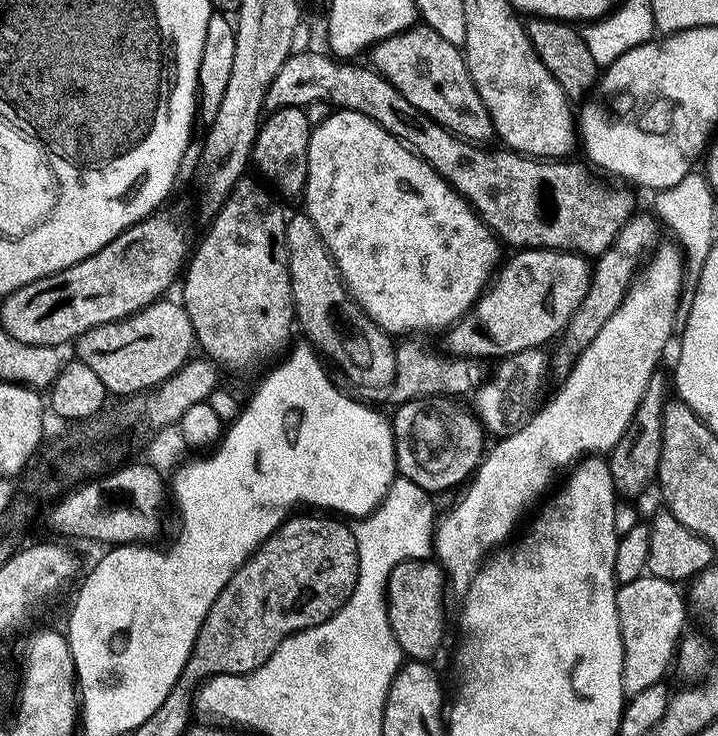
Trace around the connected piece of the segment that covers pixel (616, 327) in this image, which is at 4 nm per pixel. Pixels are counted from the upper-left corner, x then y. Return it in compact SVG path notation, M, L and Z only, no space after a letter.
M661 243L629 288L628 299L621 304L618 314L614 314L614 318L602 326L602 334L594 338L592 345L579 353L577 360L580 361L573 366L564 389L533 420L531 417L519 431L497 443L500 445L487 453L484 463L467 485L468 496L462 497L460 505L445 520L443 517L439 521L434 537L435 559L444 569L451 587L453 584L460 594L467 593L489 557L517 535L516 527L520 519L527 514L528 507L551 486L552 479L559 472L567 473L577 462L593 454L611 454L618 442L622 442L634 414L638 414L638 406L642 406L642 398L646 398L650 382L658 375L659 368L656 367L660 360L665 359L663 351L674 334L685 279L685 253L676 244Z

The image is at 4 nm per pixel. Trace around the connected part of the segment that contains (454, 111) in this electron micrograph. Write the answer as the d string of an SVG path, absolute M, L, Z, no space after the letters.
M417 26L371 49L371 67L384 76L414 106L446 131L472 146L488 146L497 139L492 116L472 80L465 53L446 42L433 28Z

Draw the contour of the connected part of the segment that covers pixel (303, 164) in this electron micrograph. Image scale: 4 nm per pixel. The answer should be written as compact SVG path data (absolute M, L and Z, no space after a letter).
M290 107L271 113L261 125L259 136L256 139L253 152L253 165L257 166L262 177L277 192L277 195L285 202L300 201L307 195L309 182L309 148L312 141L314 124L311 124L308 112L302 108Z

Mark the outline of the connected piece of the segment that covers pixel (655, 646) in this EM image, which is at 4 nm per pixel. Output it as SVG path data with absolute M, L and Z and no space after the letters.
M645 574L638 582L623 585L617 591L620 629L624 639L624 691L629 697L650 690L650 686L665 679L668 667L673 667L685 635L690 608L686 596L677 585Z

